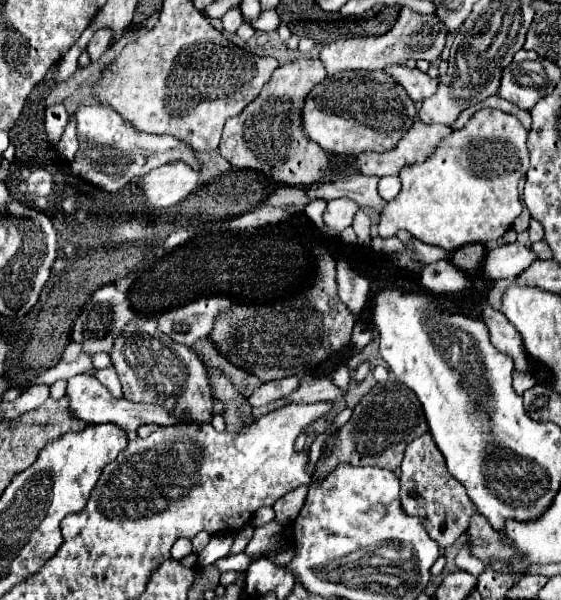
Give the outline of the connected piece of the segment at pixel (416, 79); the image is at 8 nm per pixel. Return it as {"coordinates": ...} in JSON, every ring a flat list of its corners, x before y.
{"coordinates":[[389,66,389,68,385,68,385,72,407,90,407,94,411,96,413,102,423,102,425,98,433,96,439,86,437,78,429,78,425,72,421,72,417,68,409,70,407,66]]}

